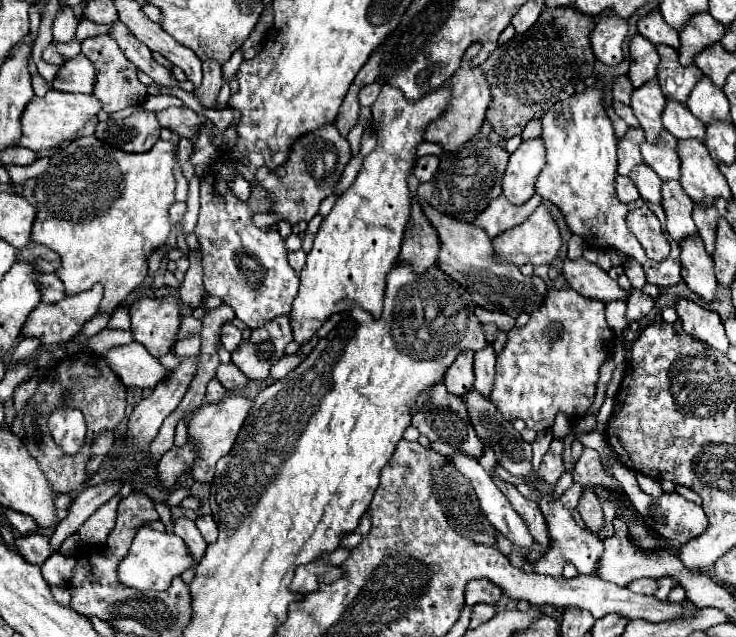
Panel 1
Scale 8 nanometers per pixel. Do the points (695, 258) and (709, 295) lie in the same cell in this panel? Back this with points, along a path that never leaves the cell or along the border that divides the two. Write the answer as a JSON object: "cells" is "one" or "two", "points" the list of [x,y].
{"cells":"one","points":[[704,276]]}

